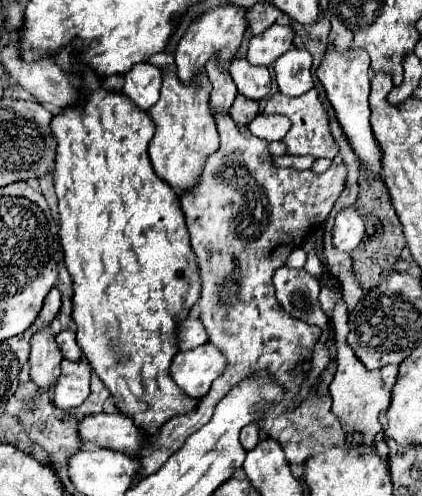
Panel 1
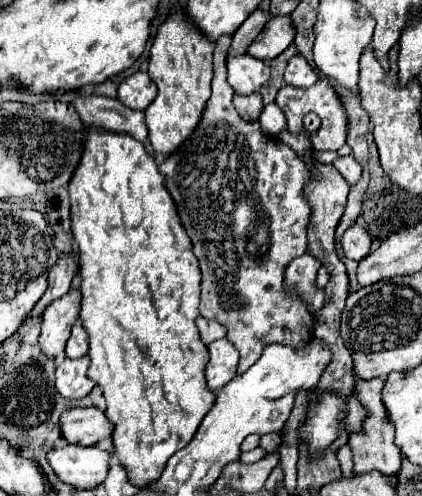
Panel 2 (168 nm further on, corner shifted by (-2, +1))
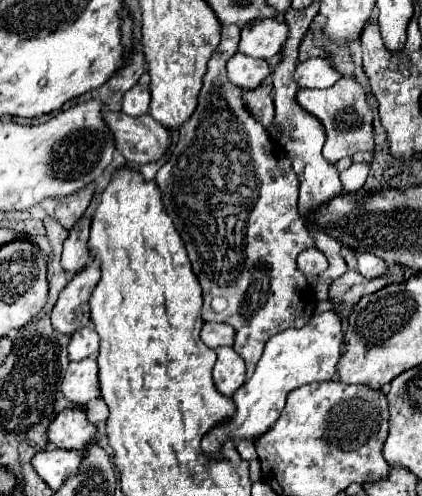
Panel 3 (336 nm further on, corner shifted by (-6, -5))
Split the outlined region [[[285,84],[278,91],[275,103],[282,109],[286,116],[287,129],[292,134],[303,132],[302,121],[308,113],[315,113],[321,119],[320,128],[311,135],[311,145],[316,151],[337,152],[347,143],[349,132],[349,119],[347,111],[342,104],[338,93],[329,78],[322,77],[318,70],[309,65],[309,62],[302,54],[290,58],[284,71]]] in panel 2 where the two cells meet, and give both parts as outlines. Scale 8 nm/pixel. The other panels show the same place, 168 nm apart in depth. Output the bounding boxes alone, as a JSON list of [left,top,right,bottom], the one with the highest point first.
[[283,54,321,88],[275,77,349,152]]

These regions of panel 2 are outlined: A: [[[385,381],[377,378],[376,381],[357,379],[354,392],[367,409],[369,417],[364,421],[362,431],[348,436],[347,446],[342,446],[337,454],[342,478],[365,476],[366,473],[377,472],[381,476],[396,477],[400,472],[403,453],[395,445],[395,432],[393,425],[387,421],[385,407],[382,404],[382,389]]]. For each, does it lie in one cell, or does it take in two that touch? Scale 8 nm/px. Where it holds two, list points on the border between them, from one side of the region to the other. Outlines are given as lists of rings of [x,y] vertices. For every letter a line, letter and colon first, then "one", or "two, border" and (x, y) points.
A: two, border (347, 446), (351, 450), (352, 472), (355, 475)

